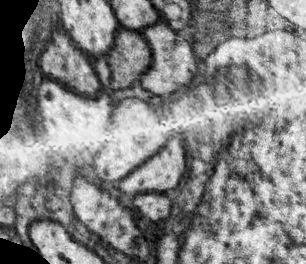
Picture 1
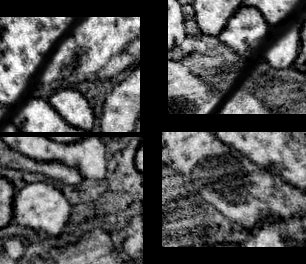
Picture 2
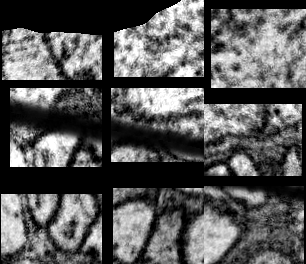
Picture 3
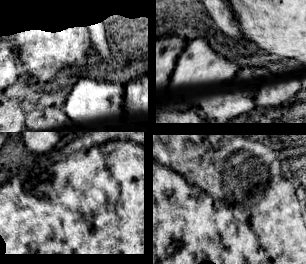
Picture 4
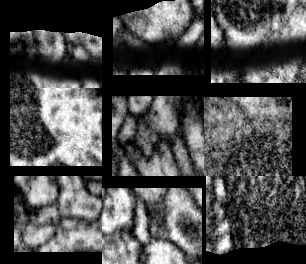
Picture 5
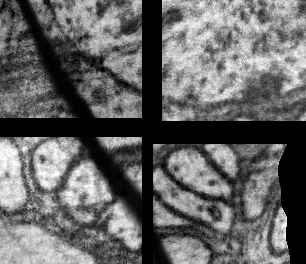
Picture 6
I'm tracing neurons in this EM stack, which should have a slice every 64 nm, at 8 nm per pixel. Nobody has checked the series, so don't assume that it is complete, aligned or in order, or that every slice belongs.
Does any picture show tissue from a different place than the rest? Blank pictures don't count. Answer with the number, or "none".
5

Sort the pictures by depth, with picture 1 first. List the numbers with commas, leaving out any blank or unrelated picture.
1, 3, 6, 4, 2

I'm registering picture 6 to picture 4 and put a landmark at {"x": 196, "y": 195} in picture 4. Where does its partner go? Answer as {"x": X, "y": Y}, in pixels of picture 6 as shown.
{"x": 102, "y": 62}

